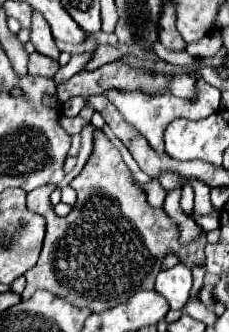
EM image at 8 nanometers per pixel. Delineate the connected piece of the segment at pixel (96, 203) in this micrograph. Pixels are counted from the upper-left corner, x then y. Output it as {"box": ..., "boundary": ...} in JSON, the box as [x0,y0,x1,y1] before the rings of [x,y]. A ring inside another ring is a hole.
{"box":[22,128,206,312],"boundary":[[[94,128],[94,148],[92,154],[82,168],[82,172],[72,180],[72,188],[78,192],[78,200],[68,216],[59,217],[50,201],[53,192],[53,184],[47,184],[28,192],[28,208],[38,212],[46,220],[46,238],[44,248],[40,252],[40,260],[34,268],[30,268],[24,276],[28,280],[22,300],[28,300],[36,290],[44,288],[50,290],[54,296],[60,296],[76,306],[90,308],[92,312],[102,312],[112,306],[118,306],[120,302],[126,302],[132,298],[132,294],[140,290],[152,290],[156,280],[156,262],[162,262],[164,256],[174,254],[178,256],[180,264],[184,266],[204,266],[204,244],[206,234],[200,236],[200,240],[180,246],[178,242],[178,226],[172,218],[166,216],[162,208],[152,208],[146,200],[146,192],[134,182],[132,172],[124,164],[120,152],[114,148],[114,144],[104,136],[102,130]]]}

